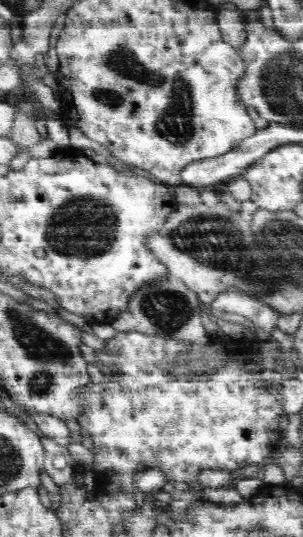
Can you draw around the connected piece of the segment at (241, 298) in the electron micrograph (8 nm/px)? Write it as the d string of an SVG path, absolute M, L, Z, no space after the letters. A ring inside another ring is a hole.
M226 289L216 295L211 307L216 312L238 313L238 315L246 317L254 327L255 339L273 340L271 334L277 327L280 313L255 297L239 291L239 289Z

